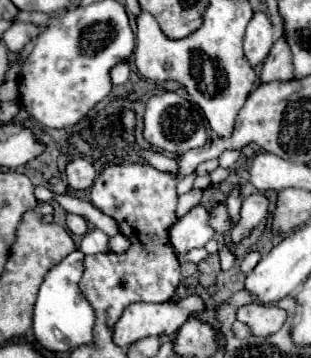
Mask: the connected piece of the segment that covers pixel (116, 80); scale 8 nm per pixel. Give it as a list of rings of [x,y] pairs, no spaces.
[[[118,63],[114,69],[112,69],[112,83],[114,85],[122,85],[128,81],[128,75],[130,75],[130,67],[128,63]]]

